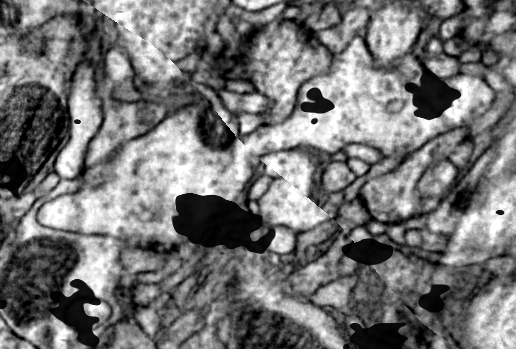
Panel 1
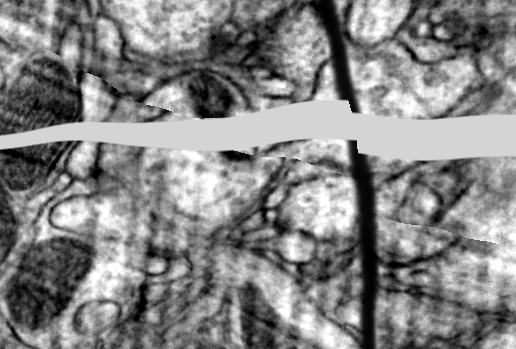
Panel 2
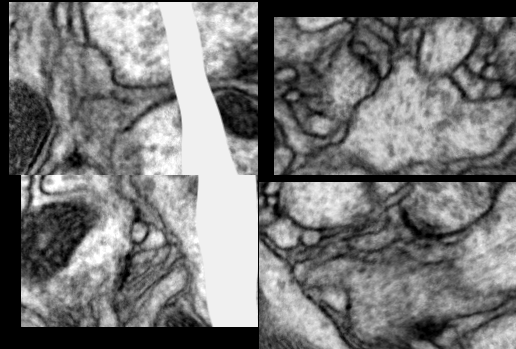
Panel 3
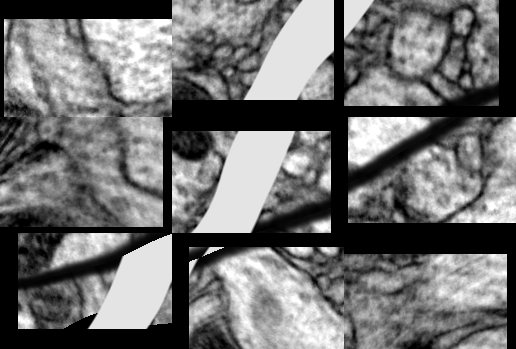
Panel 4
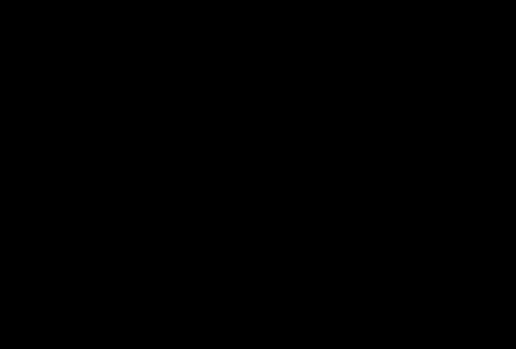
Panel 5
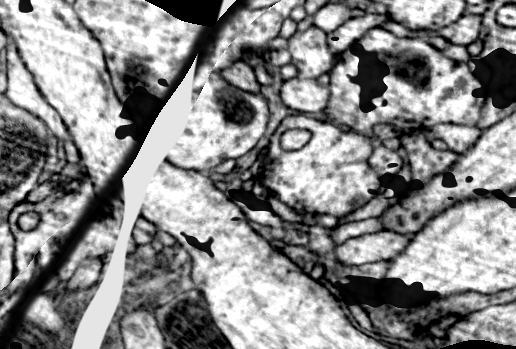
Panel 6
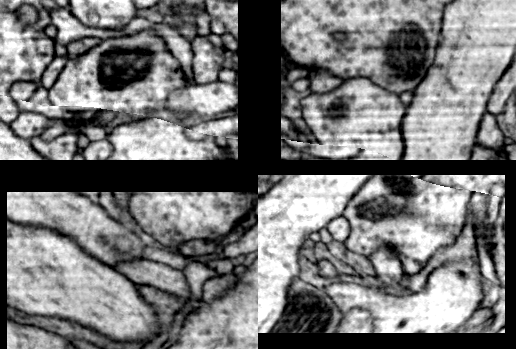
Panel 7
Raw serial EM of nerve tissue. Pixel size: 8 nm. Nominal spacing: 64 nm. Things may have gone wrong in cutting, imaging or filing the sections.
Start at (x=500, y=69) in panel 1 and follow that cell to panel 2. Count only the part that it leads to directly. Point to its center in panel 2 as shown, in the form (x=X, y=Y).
(x=512, y=50)

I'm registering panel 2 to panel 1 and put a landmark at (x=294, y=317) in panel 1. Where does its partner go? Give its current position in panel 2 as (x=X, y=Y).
(x=312, y=334)

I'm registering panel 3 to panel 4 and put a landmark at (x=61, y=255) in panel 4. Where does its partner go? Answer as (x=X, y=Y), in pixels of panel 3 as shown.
(x=79, y=254)

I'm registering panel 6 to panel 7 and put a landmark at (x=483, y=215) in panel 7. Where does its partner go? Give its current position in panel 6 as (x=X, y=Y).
(x=1, y=255)

